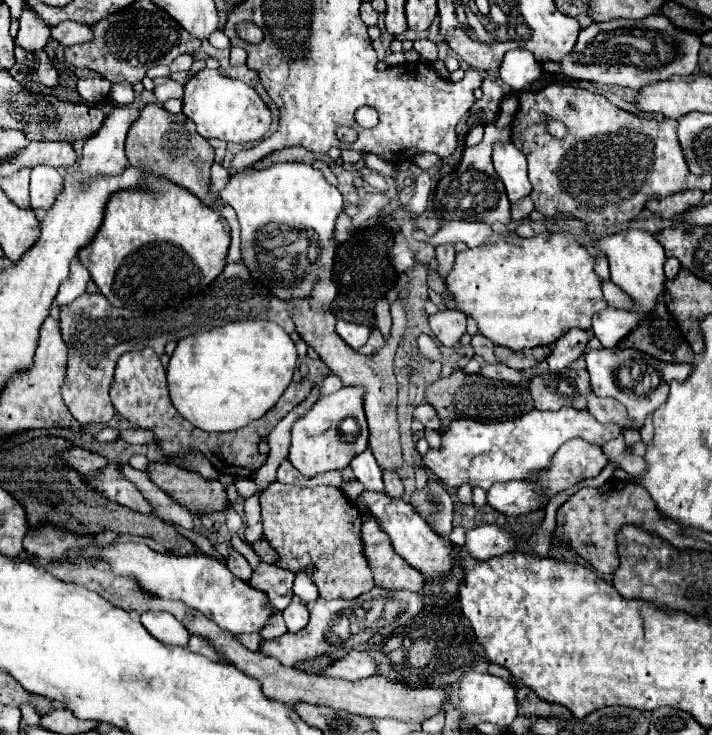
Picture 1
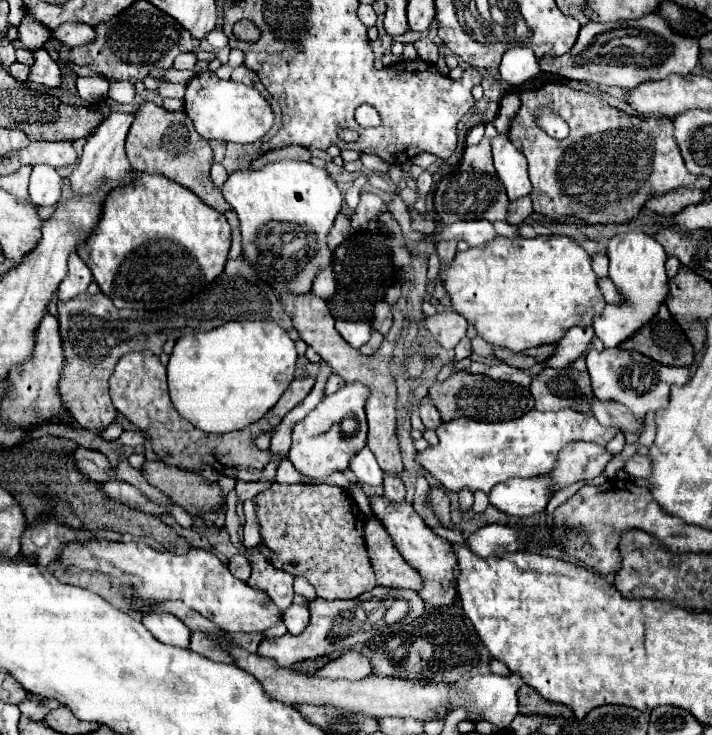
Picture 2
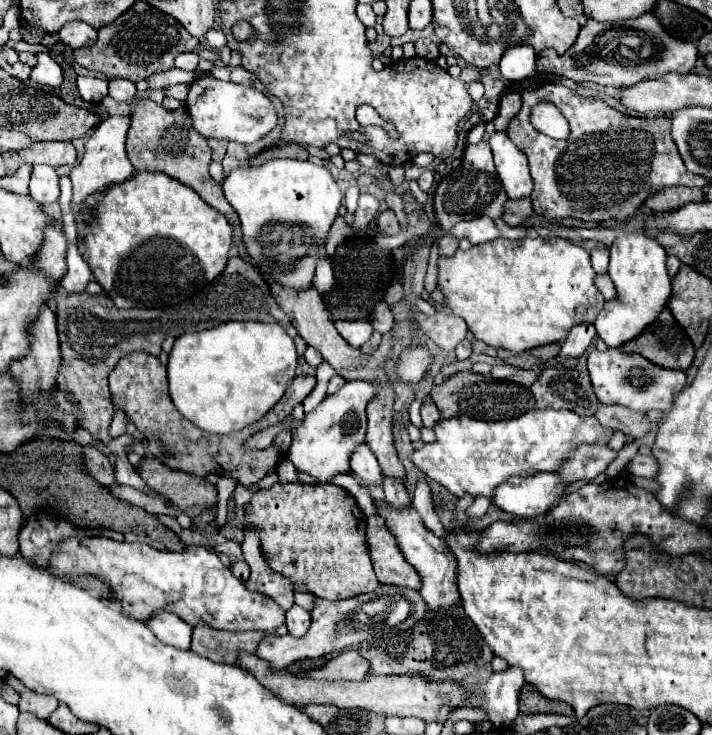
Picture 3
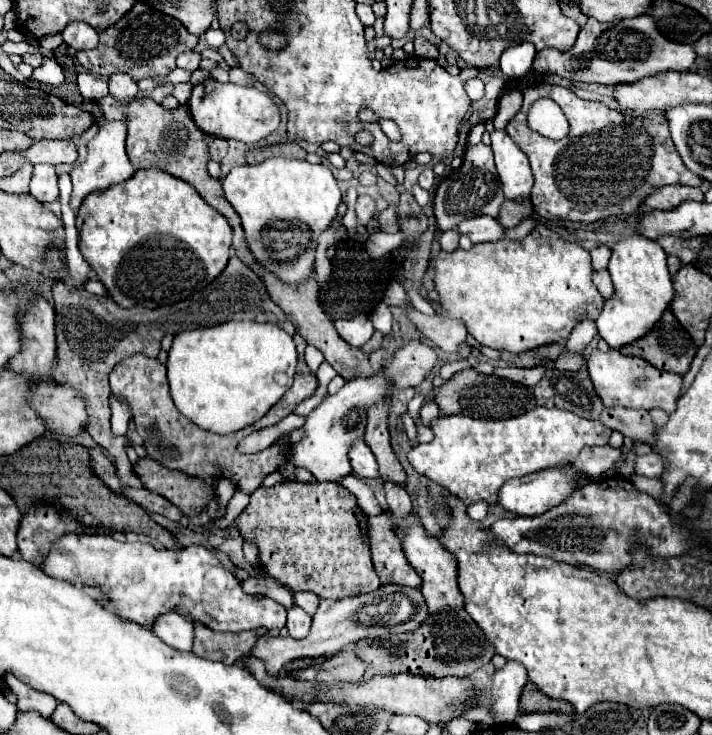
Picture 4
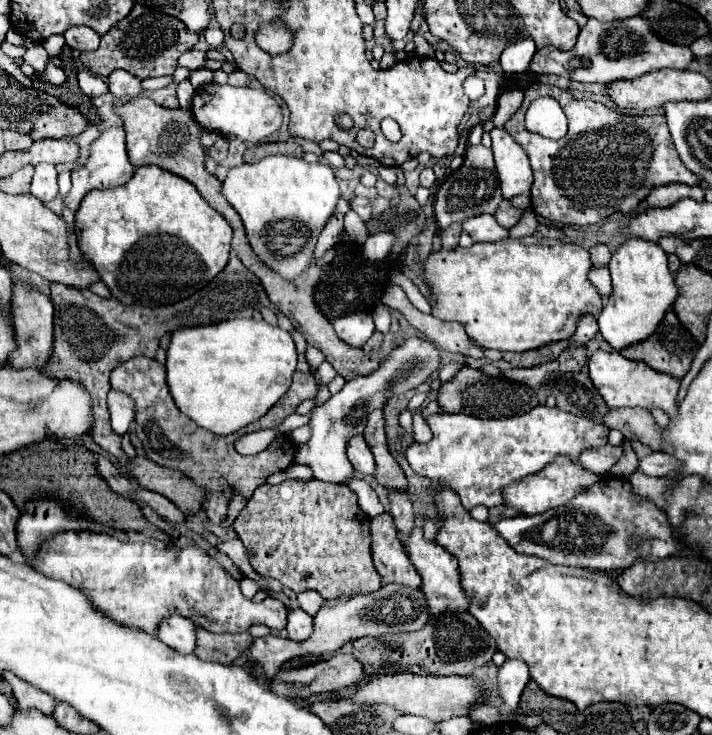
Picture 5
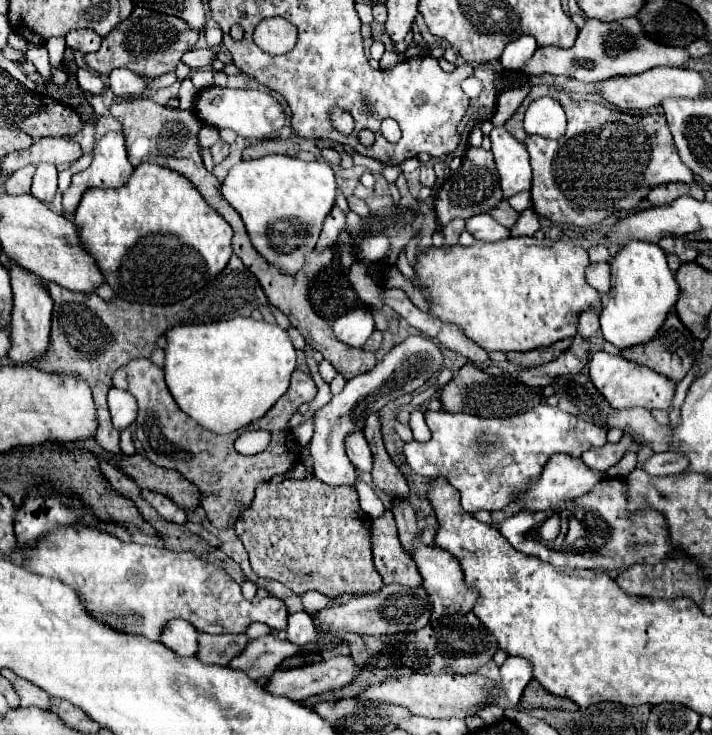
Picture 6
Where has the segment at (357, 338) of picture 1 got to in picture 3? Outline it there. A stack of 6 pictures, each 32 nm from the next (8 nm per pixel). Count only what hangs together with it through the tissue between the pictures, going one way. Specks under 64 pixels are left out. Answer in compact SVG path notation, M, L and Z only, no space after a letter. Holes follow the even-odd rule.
M338 320L336 330L354 348L360 348L372 336L372 324L368 320Z

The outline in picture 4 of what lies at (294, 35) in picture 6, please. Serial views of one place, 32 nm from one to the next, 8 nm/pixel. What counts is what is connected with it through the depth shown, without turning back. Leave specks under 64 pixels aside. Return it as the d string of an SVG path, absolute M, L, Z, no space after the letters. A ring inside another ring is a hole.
M268 30L268 32L264 32L262 36L260 36L260 42L268 48L268 50L280 50L280 48L286 48L286 38L284 38L284 32L276 32L276 30Z

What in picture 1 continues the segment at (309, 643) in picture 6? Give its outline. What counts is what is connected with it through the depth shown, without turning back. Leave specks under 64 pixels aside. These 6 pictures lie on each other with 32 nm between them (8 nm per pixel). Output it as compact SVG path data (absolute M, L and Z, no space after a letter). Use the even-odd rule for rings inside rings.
M292 602L282 614L290 632L300 632L308 624L308 608L302 602Z

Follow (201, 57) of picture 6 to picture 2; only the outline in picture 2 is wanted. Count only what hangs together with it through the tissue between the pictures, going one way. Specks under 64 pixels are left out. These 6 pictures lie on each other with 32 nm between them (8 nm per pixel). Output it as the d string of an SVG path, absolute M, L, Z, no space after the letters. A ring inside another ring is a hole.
M180 54L180 56L176 56L176 60L174 60L174 68L176 68L176 70L194 70L196 62L198 62L196 54Z

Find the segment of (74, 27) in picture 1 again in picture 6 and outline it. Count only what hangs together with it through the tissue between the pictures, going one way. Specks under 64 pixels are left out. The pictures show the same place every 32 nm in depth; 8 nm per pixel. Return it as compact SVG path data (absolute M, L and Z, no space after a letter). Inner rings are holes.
M80 30L80 32L68 32L66 36L66 44L72 50L78 50L82 54L90 54L96 52L100 48L102 38L96 32L88 32L88 30Z

